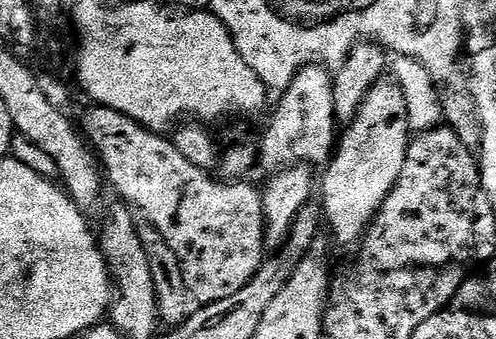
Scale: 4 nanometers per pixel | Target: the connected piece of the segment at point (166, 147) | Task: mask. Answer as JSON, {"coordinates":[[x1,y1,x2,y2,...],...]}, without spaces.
{"coordinates":[[98,104,88,107,83,114,82,137,89,143,106,181,111,181,116,192,124,198,120,199,132,211,140,210,144,218,142,221,152,226,175,253,183,277,183,288,188,295,194,301,196,298,196,303,206,304,225,300,245,288,265,259,262,193,243,180,218,186,210,173,204,173,181,156,174,141,167,139,166,142,162,133,148,130,122,109,114,110]]}

